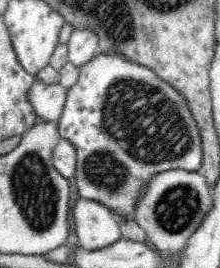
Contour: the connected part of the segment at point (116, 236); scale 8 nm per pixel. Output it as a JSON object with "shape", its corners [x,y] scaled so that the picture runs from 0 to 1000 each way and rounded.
{"shape":[[[359,743],[332,817],[364,922],[405,940],[477,929],[568,888],[536,802],[455,757]]]}

